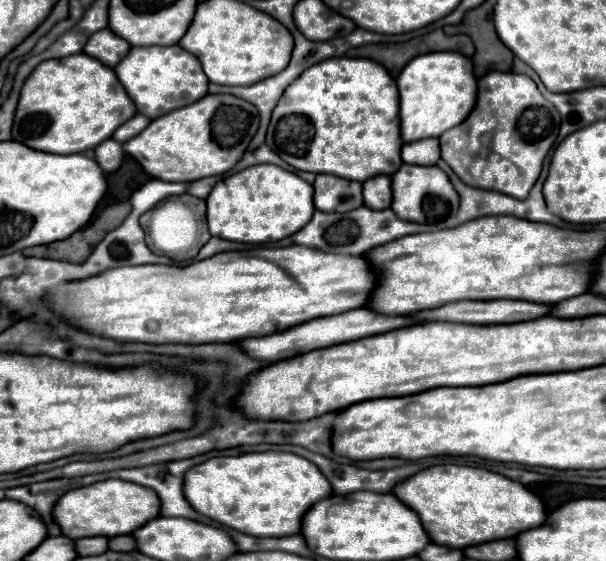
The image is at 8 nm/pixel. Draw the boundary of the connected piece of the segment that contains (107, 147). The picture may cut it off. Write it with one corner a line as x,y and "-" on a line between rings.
106,139
104,143
100,143
100,145
94,149
94,153
96,153
96,163
98,163
98,165
102,167
102,171
106,171
106,173
116,171
116,169
120,167
122,159
124,159
124,149
122,149
122,145
120,145
118,141
114,141
114,139

